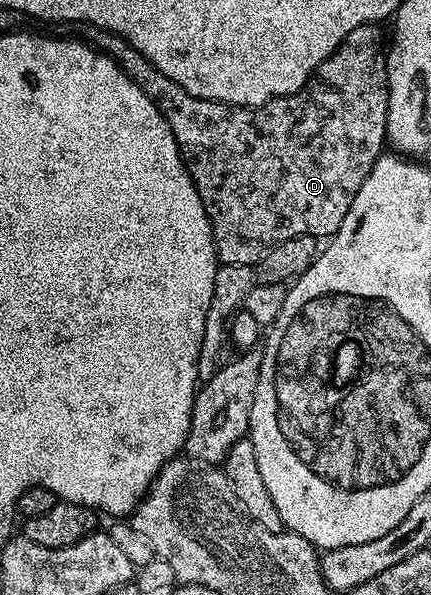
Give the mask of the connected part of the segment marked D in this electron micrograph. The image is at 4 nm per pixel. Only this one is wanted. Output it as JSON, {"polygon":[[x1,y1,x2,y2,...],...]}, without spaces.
{"polygon":[[374,22,361,24,361,28,353,28,353,32,349,32,349,36,345,36,343,43,313,71,311,79,296,94,290,94,284,98,274,98,260,106,231,106,228,102,214,102,213,100,193,96,189,92,185,92,185,88,181,88,181,84,173,84,173,80,169,80,169,76,165,76,165,72,161,72,153,64,149,64,149,60,145,60,145,56,141,56,141,52,137,52,121,36,110,34,108,30,83,24,78,27,78,37,94,50,99,50,102,54,108,54,123,69,125,76,129,76,129,80,136,82,145,92,145,96,149,96,149,100,153,100,153,104,157,104,161,116,165,116,165,120,177,140,179,155,183,157,183,166,189,172,189,176,201,196,205,212,209,216,209,224,215,241,216,258,224,266,237,264,238,266,254,267,255,263,268,250,290,238,308,234,316,240,330,239,331,235,337,232,337,228,341,228,341,220,345,220,345,212,349,212,349,204,353,204,353,196,357,196,357,192,361,192,361,184,365,184,373,164,379,159,379,155,384,153,385,143,387,142,389,92,387,91,385,34,382,34,379,29,380,27]]}

